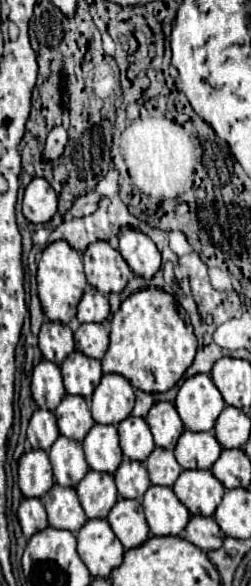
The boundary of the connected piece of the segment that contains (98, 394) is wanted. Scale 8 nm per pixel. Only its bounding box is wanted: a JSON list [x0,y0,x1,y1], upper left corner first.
[90,374,134,424]

